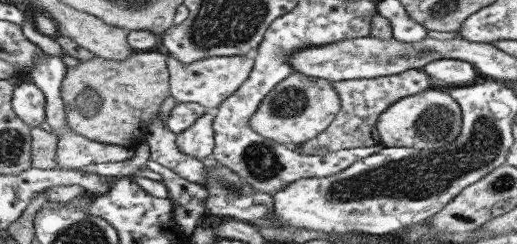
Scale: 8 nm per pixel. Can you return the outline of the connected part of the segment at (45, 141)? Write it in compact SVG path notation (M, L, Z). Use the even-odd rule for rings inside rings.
M34 127L31 133L31 166L37 169L52 169L56 167L58 135L56 131L44 131Z

